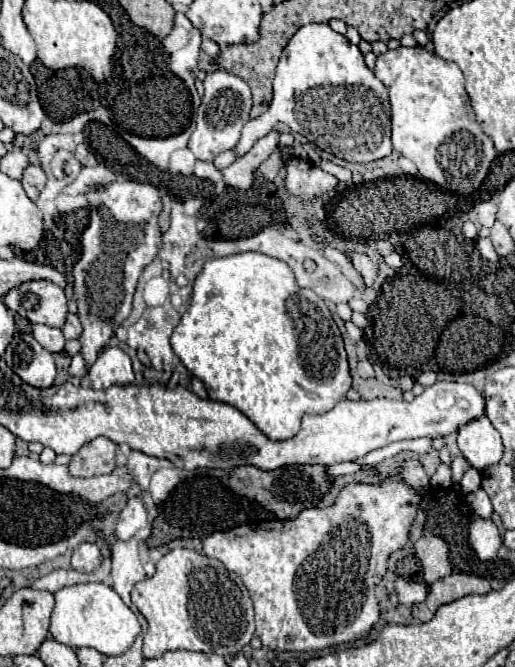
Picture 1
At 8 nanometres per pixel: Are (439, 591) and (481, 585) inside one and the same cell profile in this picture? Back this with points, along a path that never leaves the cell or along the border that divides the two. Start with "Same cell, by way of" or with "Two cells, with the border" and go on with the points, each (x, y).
Same cell, by way of (459, 579)

